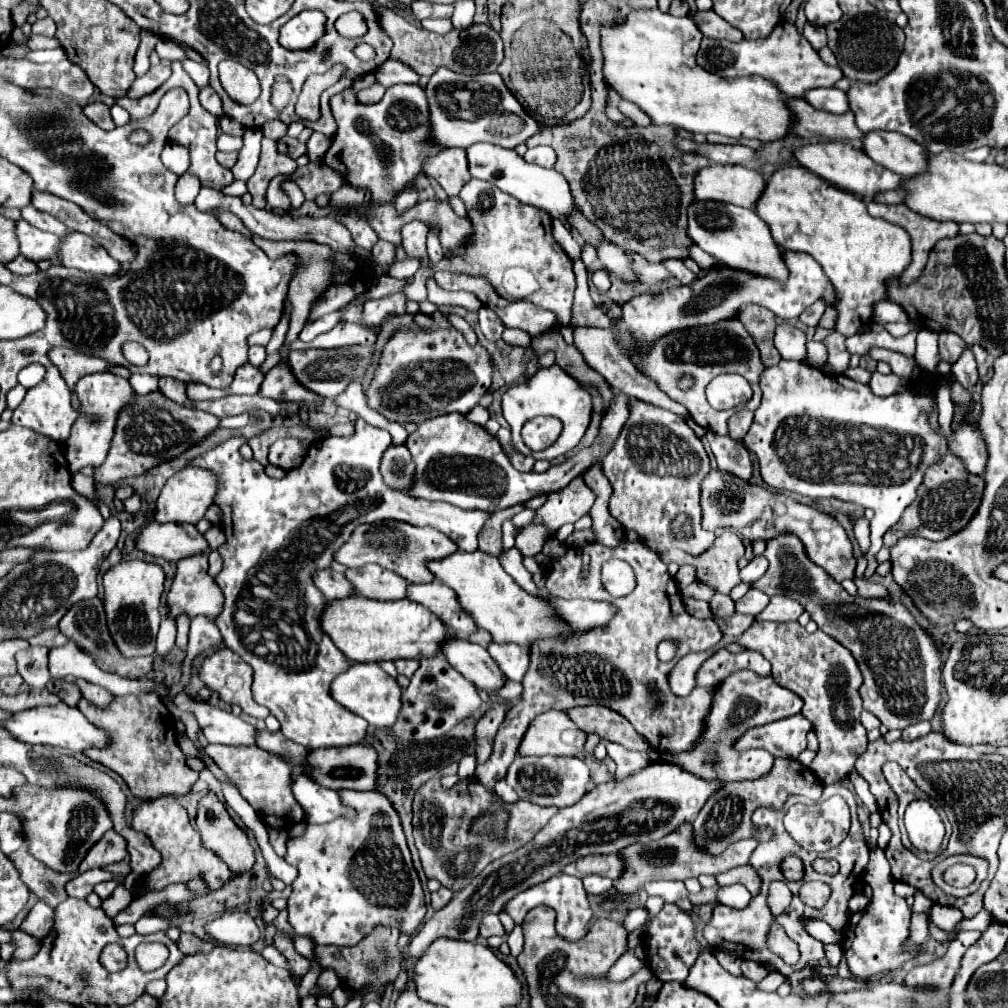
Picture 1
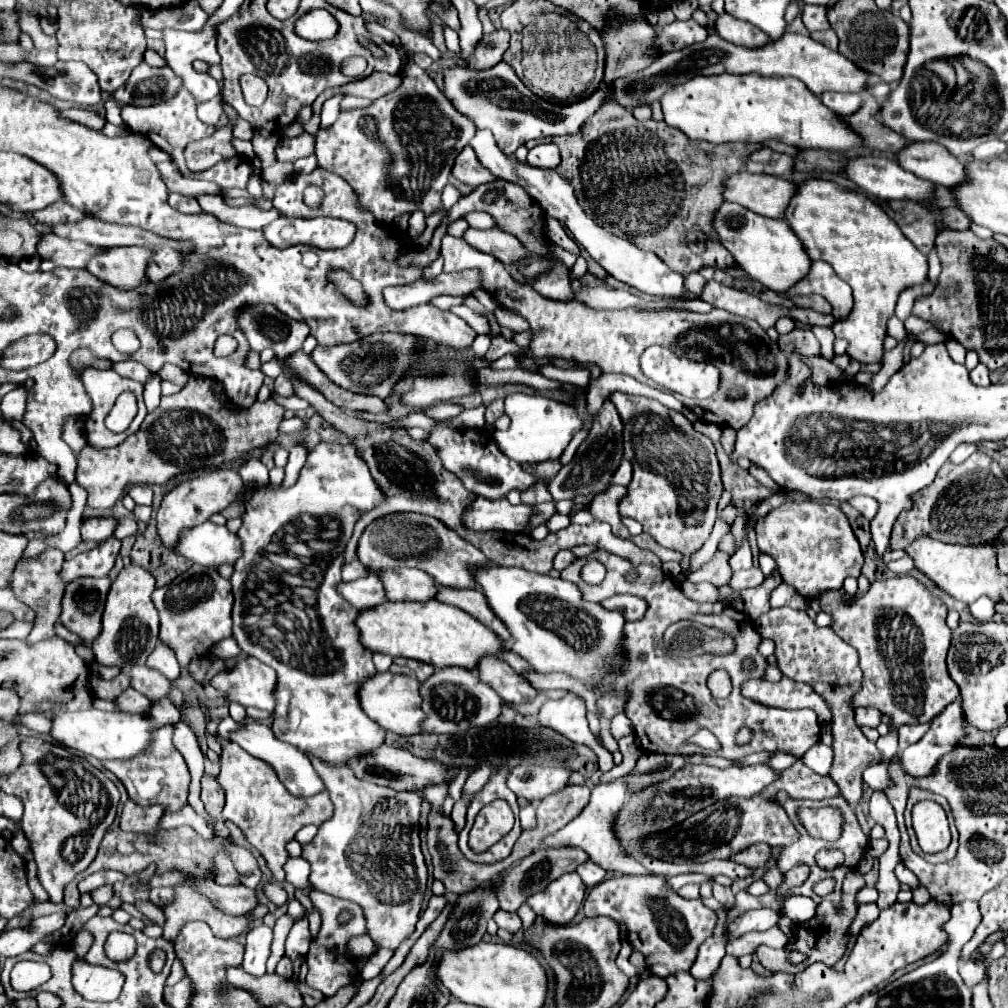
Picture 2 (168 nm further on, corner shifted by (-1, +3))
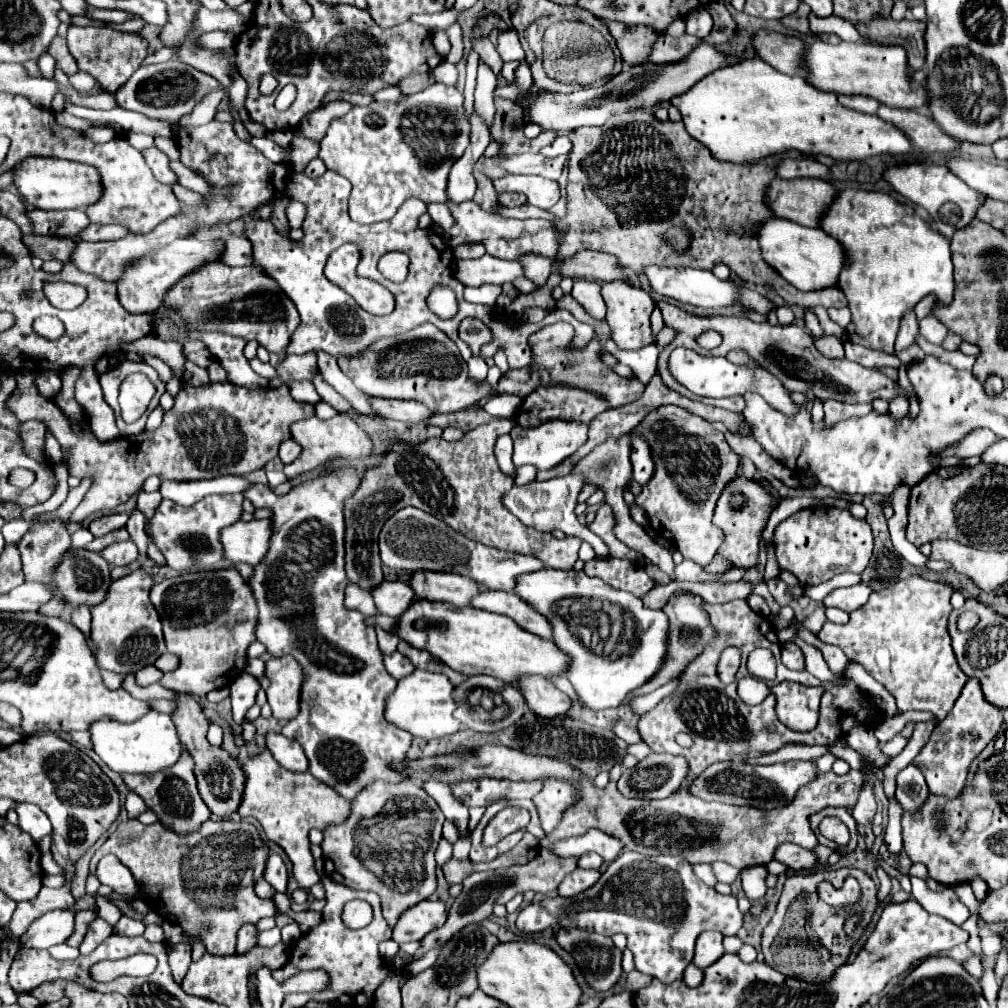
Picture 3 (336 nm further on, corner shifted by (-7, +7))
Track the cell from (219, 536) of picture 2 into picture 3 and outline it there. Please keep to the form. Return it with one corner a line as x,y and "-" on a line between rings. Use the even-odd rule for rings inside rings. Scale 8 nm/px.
238,520
232,526
226,526
220,532
220,544
224,550
224,558
232,564
246,562
250,566
258,564
268,552
268,536
270,536
270,520

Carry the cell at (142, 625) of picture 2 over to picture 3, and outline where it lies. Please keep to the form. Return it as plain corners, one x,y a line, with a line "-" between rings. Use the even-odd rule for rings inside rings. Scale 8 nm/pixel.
142,568
114,580
108,588
106,600
92,608
92,634
90,638
98,644
98,666
110,672
136,672
148,664
154,664
156,658
166,650
162,636
162,622
148,598
152,588
152,576

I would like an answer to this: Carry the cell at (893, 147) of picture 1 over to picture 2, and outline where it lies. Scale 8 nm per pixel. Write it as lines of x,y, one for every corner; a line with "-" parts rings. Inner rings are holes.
910,142
902,152
898,152
898,162
904,170
948,188
962,186
970,180
964,162
946,152
942,144

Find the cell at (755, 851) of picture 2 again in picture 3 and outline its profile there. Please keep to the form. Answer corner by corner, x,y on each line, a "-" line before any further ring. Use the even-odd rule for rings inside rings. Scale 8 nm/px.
790,842
780,844
780,846
776,848
774,860
786,864
786,866
788,866
790,870
794,870
794,872
798,872
798,870
802,870
802,868
810,868
810,866
816,862
816,858
814,858
814,854
812,854
810,850
800,848
800,846
796,846
796,844
790,844

